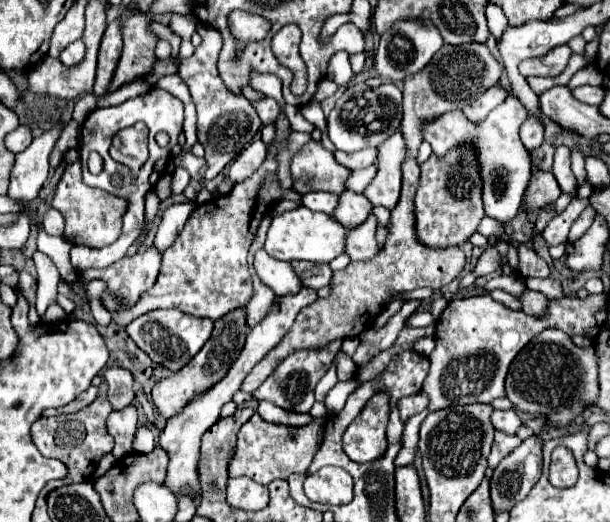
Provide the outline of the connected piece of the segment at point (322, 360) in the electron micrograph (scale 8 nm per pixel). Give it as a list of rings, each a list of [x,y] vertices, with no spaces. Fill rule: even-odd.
[[[338,338],[338,342],[330,342],[330,346],[326,346],[326,350],[298,350],[298,354],[290,354],[254,390],[252,396],[256,400],[270,400],[276,406],[286,408],[286,410],[308,412],[312,408],[312,404],[314,404],[314,388],[316,388],[318,380],[326,374],[326,370],[332,366],[332,360],[334,360],[336,352],[340,350],[340,344],[342,344],[342,338]]]

